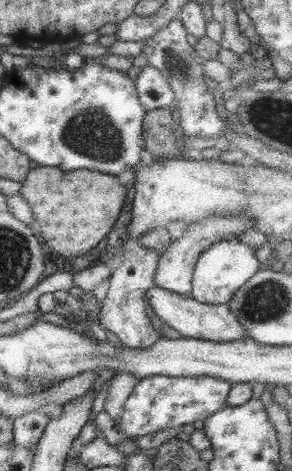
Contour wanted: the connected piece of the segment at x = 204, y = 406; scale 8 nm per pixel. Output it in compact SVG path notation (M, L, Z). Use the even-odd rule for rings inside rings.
M149 376L139 379L126 397L122 413L113 426L114 431L136 439L143 434L158 431L177 431L184 424L204 421L218 409L226 406L231 383L216 377L195 376L180 379L169 376Z

